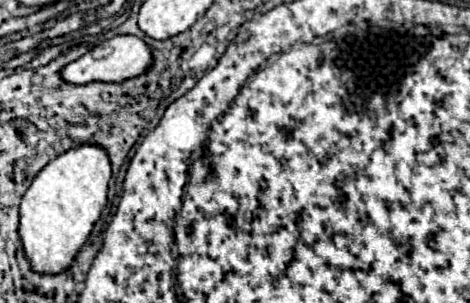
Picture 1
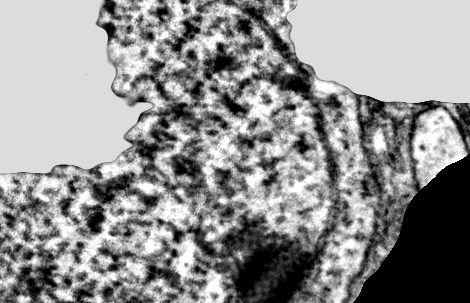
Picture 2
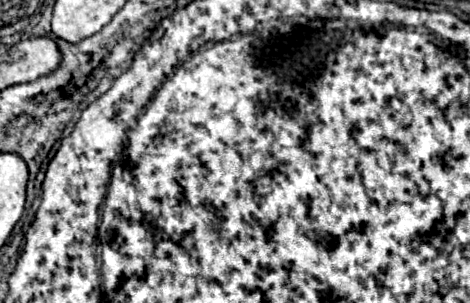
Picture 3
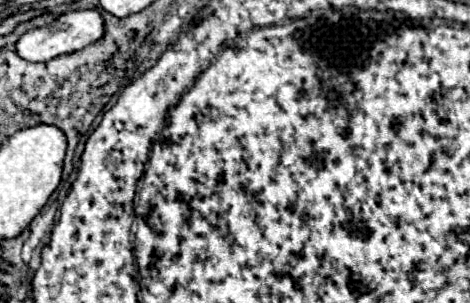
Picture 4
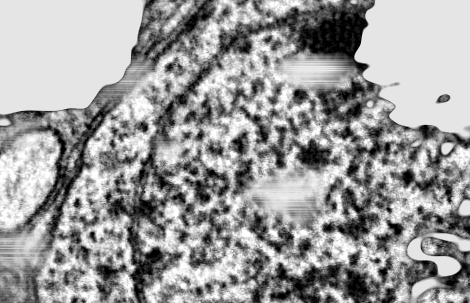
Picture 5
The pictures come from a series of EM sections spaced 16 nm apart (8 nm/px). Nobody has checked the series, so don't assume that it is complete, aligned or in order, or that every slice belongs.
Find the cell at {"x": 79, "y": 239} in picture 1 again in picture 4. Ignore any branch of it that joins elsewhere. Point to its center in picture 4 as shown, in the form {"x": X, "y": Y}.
{"x": 16, "y": 183}

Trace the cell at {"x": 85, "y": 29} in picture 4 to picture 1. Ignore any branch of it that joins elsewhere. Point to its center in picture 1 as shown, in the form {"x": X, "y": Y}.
{"x": 123, "y": 57}

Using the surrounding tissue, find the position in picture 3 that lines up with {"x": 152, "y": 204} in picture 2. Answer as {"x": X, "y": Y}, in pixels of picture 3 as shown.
{"x": 308, "y": 194}

